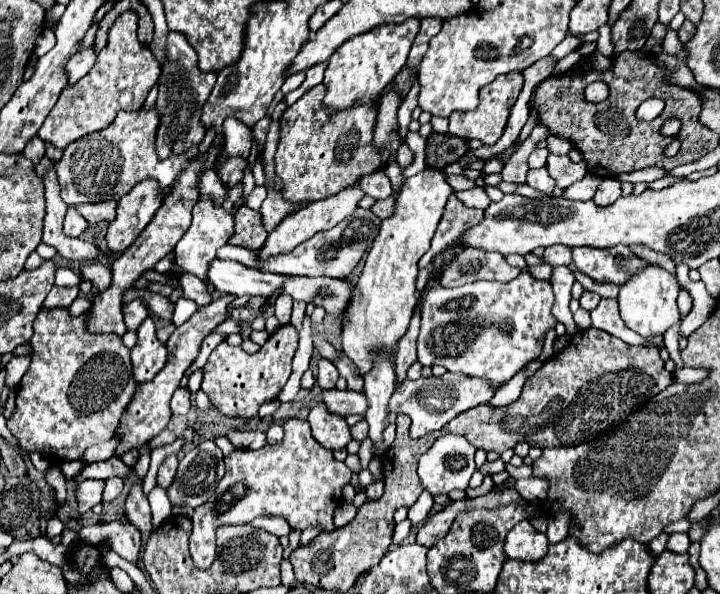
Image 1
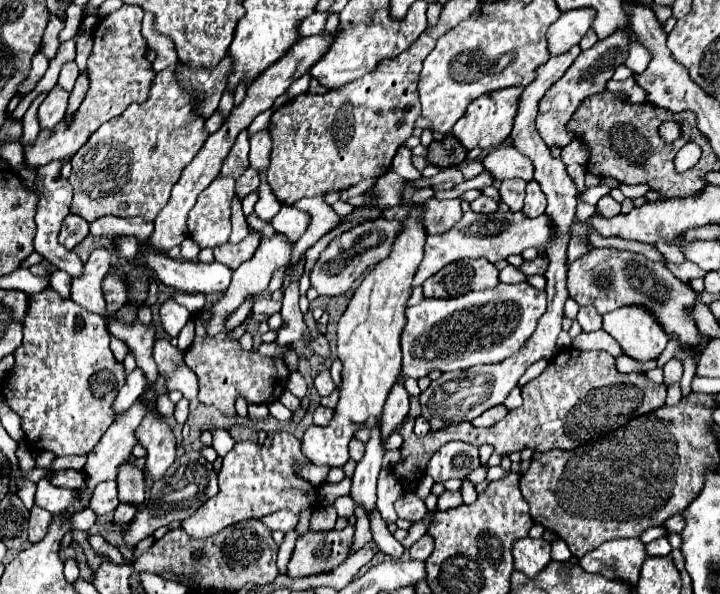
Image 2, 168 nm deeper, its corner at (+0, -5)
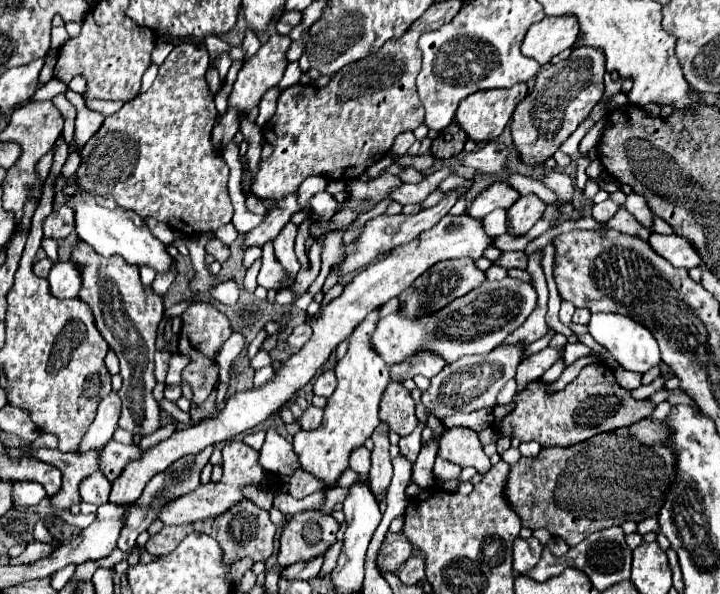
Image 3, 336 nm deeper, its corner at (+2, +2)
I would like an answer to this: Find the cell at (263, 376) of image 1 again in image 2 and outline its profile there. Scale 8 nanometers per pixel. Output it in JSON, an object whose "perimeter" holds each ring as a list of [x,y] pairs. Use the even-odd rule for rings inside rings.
{"perimeter":[[[245,298],[245,302],[237,308],[237,312],[231,312],[227,316],[225,328],[215,334],[209,336],[207,334],[207,322],[211,312],[209,310],[201,310],[199,314],[193,314],[193,322],[195,322],[195,338],[193,344],[187,348],[185,352],[185,364],[197,374],[199,378],[199,402],[201,404],[209,404],[219,408],[225,416],[235,418],[235,398],[243,396],[249,404],[259,404],[259,402],[271,402],[275,398],[281,396],[285,382],[287,382],[287,366],[283,362],[283,358],[267,358],[267,356],[259,356],[255,352],[245,352],[239,346],[239,340],[229,338],[229,332],[235,330],[251,313],[253,307],[253,298]]]}

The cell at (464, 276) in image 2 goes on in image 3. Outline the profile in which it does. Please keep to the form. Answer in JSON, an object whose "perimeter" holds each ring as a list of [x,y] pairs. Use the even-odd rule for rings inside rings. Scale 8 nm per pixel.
{"perimeter":[[[461,257],[461,259],[451,259],[451,261],[441,261],[437,265],[433,265],[431,269],[427,269],[409,289],[405,289],[399,299],[401,299],[401,309],[407,315],[419,315],[419,313],[427,313],[427,311],[437,311],[443,309],[445,305],[449,305],[453,299],[463,297],[465,293],[469,293],[471,289],[479,287],[485,281],[485,271],[475,267],[473,259]]]}

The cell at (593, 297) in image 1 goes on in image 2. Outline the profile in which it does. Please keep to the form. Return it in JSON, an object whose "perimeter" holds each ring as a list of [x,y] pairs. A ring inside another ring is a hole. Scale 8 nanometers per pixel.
{"perimeter":[[[579,308],[577,322],[581,324],[583,332],[593,332],[601,328],[601,316],[597,314],[595,308]]]}

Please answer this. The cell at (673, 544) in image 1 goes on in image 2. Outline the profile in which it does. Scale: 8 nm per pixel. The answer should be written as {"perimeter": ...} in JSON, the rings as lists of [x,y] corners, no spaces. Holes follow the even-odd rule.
{"perimeter":[[[657,538],[649,544],[645,544],[645,552],[647,552],[647,556],[667,556],[667,554],[671,554],[671,546],[669,546],[667,538]]]}

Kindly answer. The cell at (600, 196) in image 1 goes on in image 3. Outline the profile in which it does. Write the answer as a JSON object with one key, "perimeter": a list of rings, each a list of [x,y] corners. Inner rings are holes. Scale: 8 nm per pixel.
{"perimeter":[[[607,199],[607,201],[597,203],[597,205],[593,207],[593,217],[603,223],[603,221],[609,221],[609,219],[615,215],[617,209],[619,209],[619,205],[615,205],[611,199]]]}

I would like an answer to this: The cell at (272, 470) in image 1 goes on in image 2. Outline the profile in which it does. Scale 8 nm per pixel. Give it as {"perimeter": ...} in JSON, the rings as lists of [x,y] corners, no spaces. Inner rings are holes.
{"perimeter":[[[277,432],[269,448],[253,442],[235,444],[233,450],[223,458],[223,468],[219,472],[219,492],[201,508],[197,508],[193,516],[183,520],[181,528],[193,538],[207,538],[231,524],[249,518],[263,518],[281,508],[287,508],[295,514],[299,514],[303,508],[313,512],[313,506],[319,500],[319,490],[295,474],[295,462],[309,464],[305,456],[301,456],[301,440],[289,432]]]}

